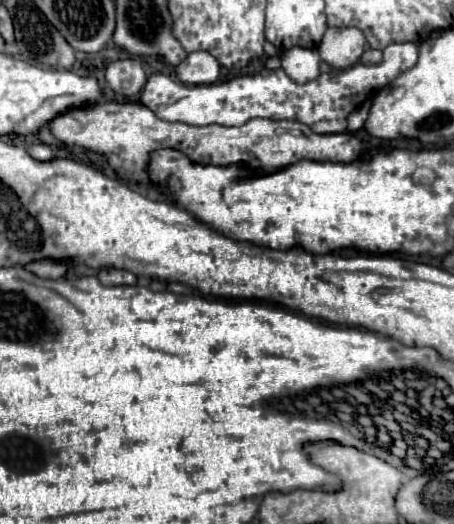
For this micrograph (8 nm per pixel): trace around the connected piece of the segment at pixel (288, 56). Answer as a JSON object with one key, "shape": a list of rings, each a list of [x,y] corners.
{"shape":[[[291,48],[281,52],[281,64],[285,74],[297,82],[305,84],[309,80],[315,80],[319,76],[319,52],[309,48]]]}

